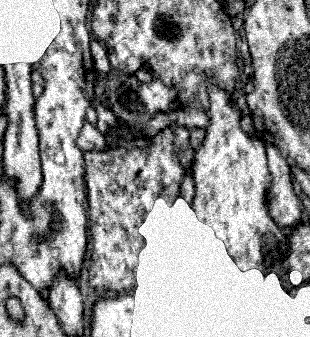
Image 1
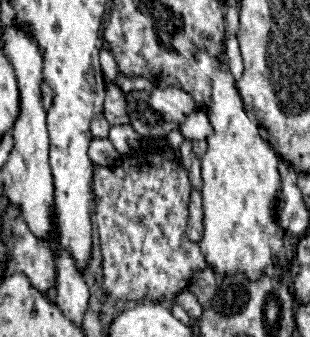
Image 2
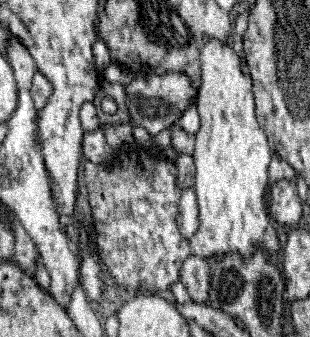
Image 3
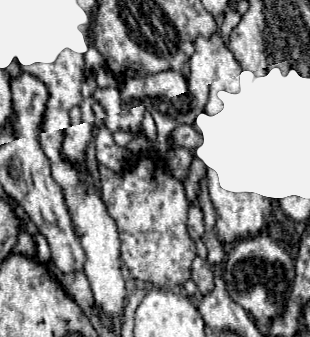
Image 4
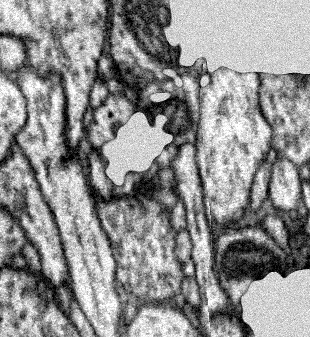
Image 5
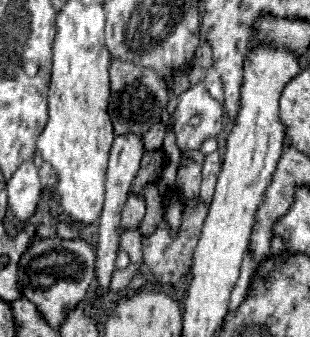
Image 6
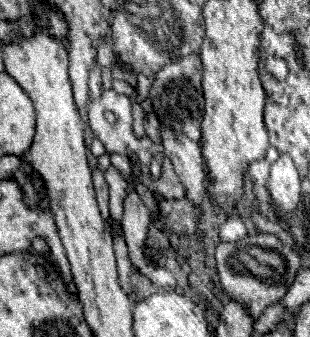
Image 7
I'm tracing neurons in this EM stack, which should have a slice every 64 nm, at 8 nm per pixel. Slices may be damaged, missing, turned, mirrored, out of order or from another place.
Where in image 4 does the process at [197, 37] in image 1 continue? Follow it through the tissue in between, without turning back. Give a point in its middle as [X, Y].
[146, 23]

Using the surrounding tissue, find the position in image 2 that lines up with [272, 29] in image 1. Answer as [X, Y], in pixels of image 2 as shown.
[264, 20]

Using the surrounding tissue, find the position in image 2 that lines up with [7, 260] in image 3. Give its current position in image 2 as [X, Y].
[15, 269]

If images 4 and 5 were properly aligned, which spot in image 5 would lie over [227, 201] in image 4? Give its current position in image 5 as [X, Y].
[215, 193]

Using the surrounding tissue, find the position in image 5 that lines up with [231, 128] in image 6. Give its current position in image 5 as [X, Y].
[79, 140]

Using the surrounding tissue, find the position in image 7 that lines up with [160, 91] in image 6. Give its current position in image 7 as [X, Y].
[149, 91]

